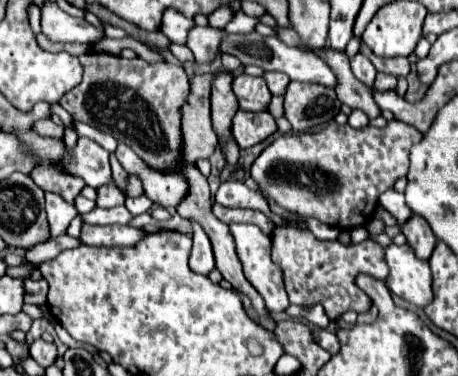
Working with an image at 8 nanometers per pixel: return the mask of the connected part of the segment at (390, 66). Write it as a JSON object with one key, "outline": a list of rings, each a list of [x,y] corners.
{"outline":[[[360,40],[360,54],[370,58],[370,62],[376,66],[376,70],[388,72],[392,76],[406,76],[410,70],[410,62],[406,58],[380,58],[380,56],[372,54],[372,50],[368,50],[368,46],[362,40]]]}

